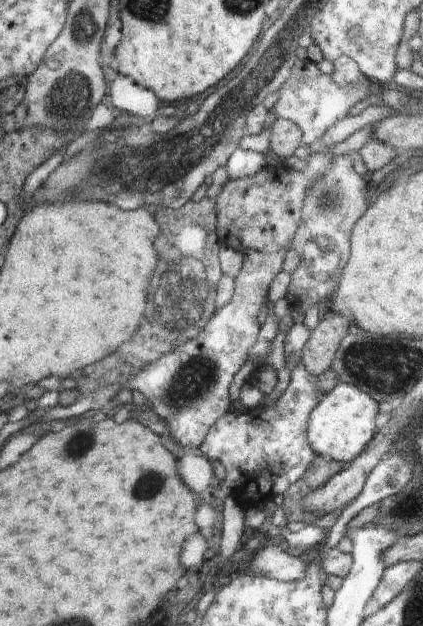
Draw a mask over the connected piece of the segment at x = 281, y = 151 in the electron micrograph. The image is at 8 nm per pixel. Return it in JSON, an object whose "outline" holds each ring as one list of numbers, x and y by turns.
{"outline":[[273,118,268,125,270,129,270,150,285,160,293,156,296,148,303,145,301,129,290,120]]}

